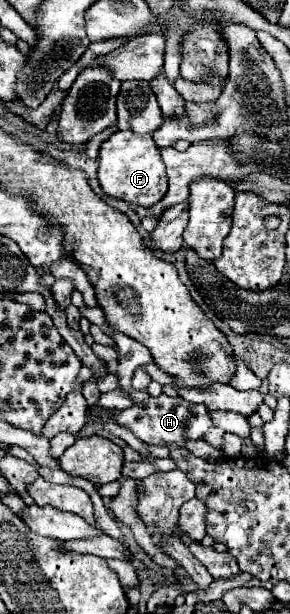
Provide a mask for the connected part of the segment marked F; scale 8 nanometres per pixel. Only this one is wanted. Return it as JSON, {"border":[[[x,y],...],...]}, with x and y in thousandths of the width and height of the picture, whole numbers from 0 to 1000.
{"border":[[[410,212],[383,218],[341,241],[334,290],[341,290],[341,303],[369,319],[500,339],[541,332],[576,313],[576,287],[555,261],[555,244],[514,218],[486,221],[438,212]]]}

